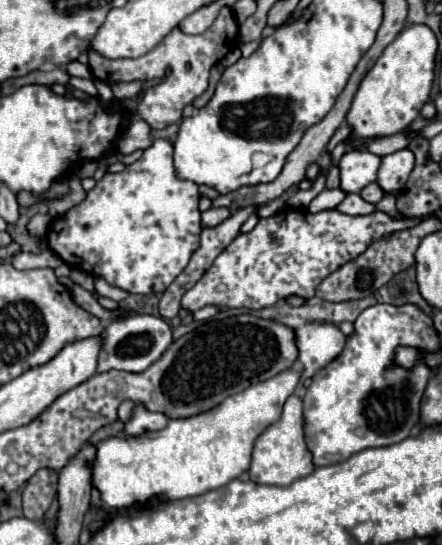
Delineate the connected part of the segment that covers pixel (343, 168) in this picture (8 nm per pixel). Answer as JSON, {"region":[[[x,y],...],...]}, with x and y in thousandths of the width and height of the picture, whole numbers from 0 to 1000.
{"region":[[[830,275],[776,283],[767,297],[767,330],[771,330],[767,345],[785,356],[817,352],[830,338],[853,330],[857,301],[862,301],[862,290]]]}

